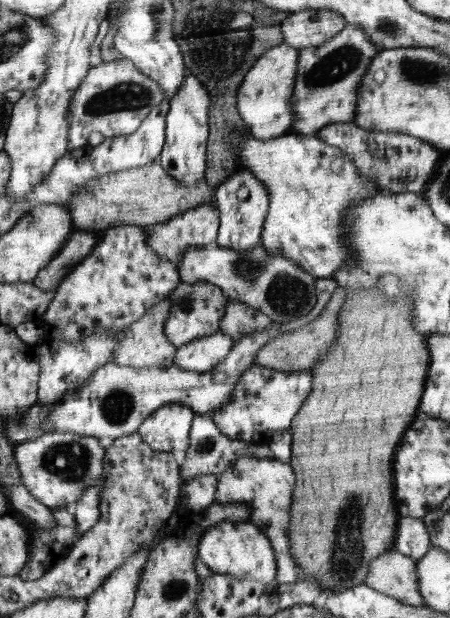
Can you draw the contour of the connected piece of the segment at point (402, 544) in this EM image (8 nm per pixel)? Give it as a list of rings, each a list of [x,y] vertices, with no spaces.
[[[401,516],[400,531],[397,532],[396,550],[418,561],[431,547],[430,535],[424,521]]]

